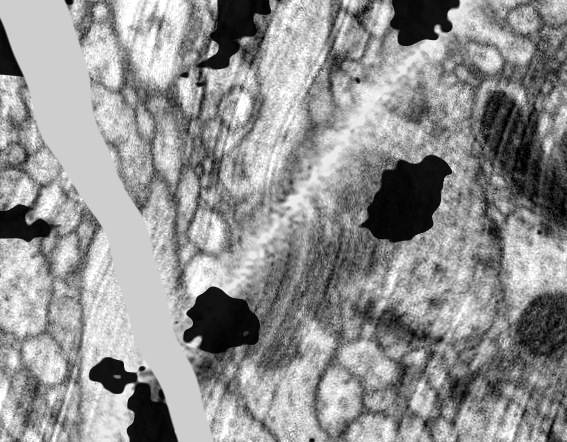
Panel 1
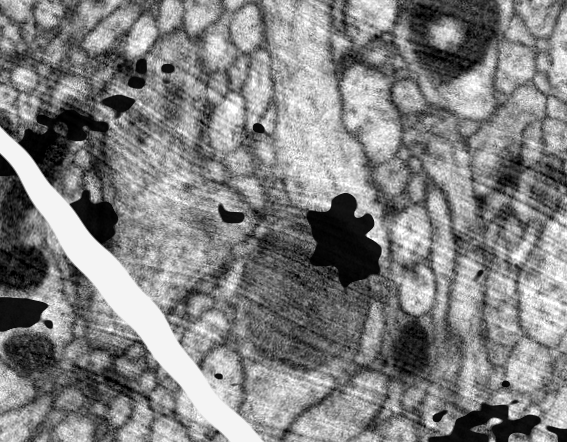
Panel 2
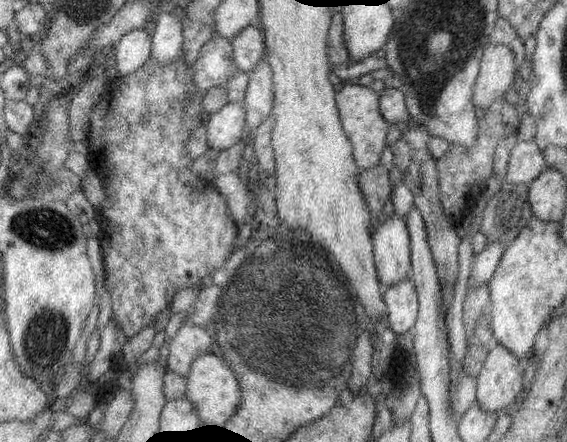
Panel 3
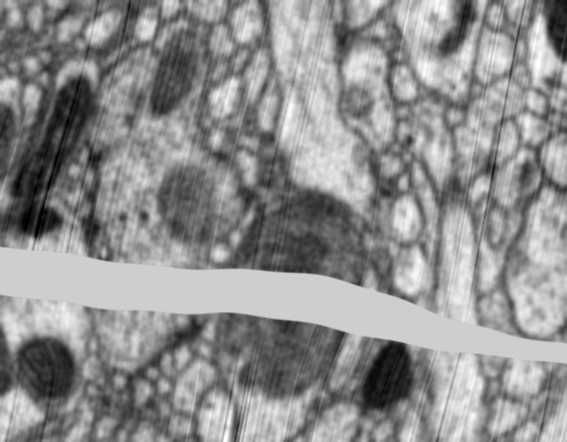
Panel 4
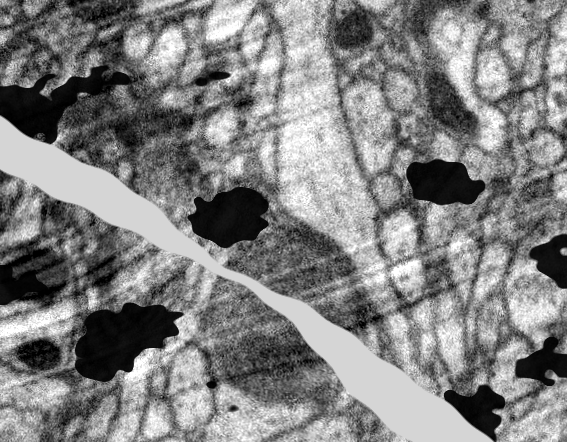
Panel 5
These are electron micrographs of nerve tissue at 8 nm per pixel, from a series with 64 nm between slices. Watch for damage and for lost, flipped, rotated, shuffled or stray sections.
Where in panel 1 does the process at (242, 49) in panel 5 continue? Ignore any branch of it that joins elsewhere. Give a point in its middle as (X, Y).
(350, 39)

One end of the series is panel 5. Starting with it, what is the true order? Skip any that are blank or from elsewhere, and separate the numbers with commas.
5, 3, 2, 4, 1

